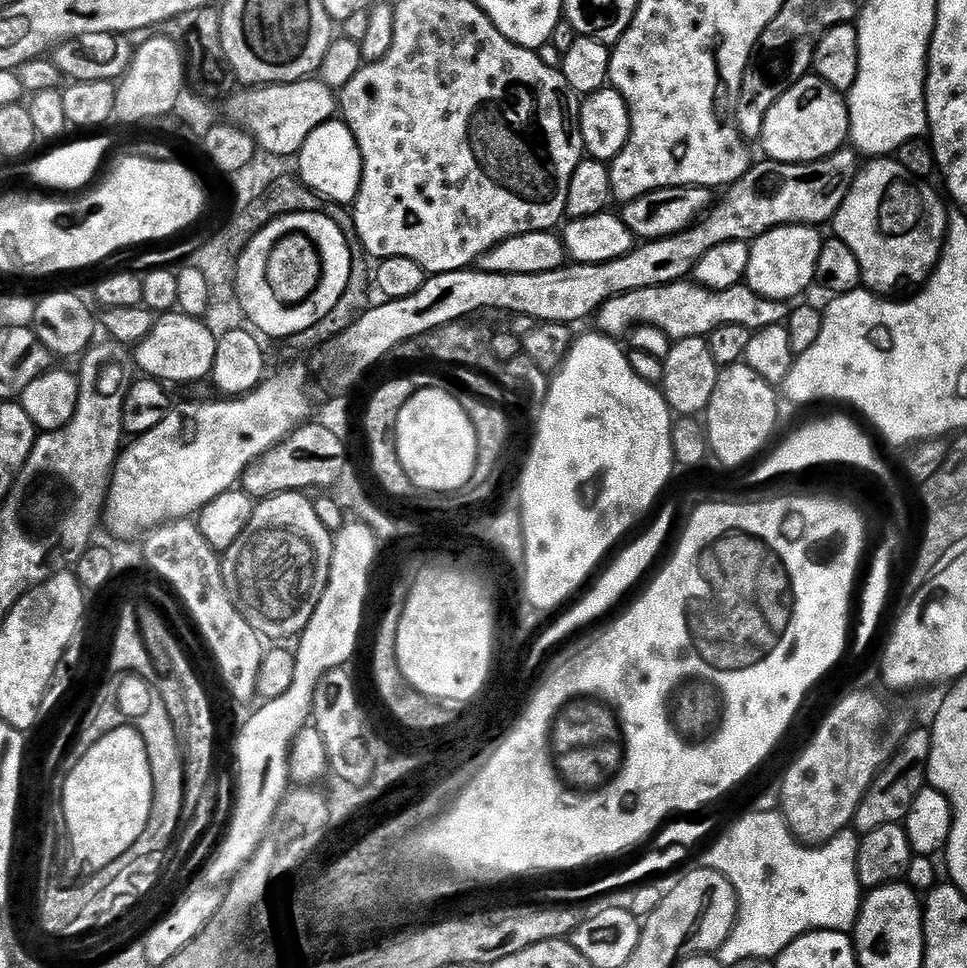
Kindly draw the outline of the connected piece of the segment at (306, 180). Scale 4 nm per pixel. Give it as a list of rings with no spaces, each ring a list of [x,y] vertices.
[[[343,119],[328,120],[301,146],[298,153],[300,161],[300,180],[309,193],[317,192],[336,204],[351,205],[355,201],[362,182],[362,154],[354,134]]]

